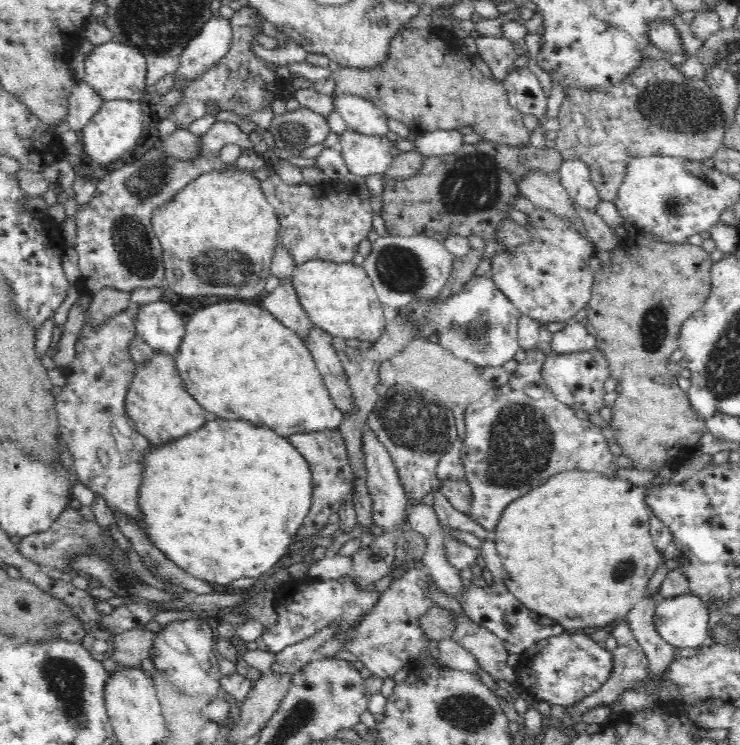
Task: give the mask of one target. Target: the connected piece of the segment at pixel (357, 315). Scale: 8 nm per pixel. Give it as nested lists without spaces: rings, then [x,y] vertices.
[[[310,260],[294,268],[292,284],[313,326],[323,328],[333,337],[341,336],[346,340],[357,338],[373,343],[387,326],[383,304],[378,299],[371,278],[362,265],[353,261]]]

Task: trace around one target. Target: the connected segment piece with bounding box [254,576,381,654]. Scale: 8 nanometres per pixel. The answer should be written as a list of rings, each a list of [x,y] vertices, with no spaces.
[[[316,576],[290,578],[282,584],[275,600],[278,620],[274,628],[261,627],[260,636],[254,641],[258,643],[258,649],[278,654],[288,645],[306,640],[314,632],[320,632],[322,628],[342,618],[344,621],[341,628],[350,629],[370,614],[370,610],[376,606],[380,596],[381,594],[376,590],[370,593],[360,593],[360,589],[356,589],[353,581],[340,582],[339,579],[334,578],[320,580]]]

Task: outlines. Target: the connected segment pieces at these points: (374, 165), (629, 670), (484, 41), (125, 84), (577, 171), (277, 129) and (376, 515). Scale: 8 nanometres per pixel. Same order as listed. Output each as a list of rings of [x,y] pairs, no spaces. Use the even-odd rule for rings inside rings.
[[[346,130],[340,136],[339,149],[349,168],[350,178],[383,174],[393,160],[391,147],[379,136],[366,136]]]
[[[625,617],[624,619],[617,621],[609,630],[611,636],[618,641],[618,648],[614,650],[615,670],[612,672],[612,675],[610,675],[611,678],[608,679],[608,682],[606,682],[598,692],[586,696],[586,698],[579,704],[576,704],[576,706],[566,708],[566,712],[568,712],[567,715],[570,716],[570,720],[572,721],[574,721],[576,715],[580,716],[587,708],[592,708],[596,705],[610,705],[612,702],[618,700],[624,692],[636,691],[636,688],[638,688],[640,684],[644,684],[649,678],[649,659],[645,654],[644,648],[636,639],[628,618]]]
[[[482,36],[465,43],[466,49],[476,53],[492,70],[492,74],[501,81],[510,72],[509,66],[518,57],[514,52],[512,41],[504,37]]]
[[[113,40],[96,46],[84,60],[87,85],[100,95],[104,102],[127,100],[136,102],[145,94],[148,61],[137,48],[118,44]]]
[[[563,161],[556,177],[566,188],[568,197],[576,206],[594,212],[601,203],[598,190],[592,183],[590,170],[584,162]]]
[[[300,107],[294,112],[284,112],[272,118],[266,131],[269,141],[287,142],[296,153],[316,144],[322,144],[330,133],[324,117]]]
[[[364,429],[361,436],[361,449],[364,453],[364,466],[366,469],[365,486],[368,494],[373,500],[372,518],[374,524],[381,527],[383,531],[389,531],[396,528],[405,517],[405,506],[407,504],[407,496],[404,487],[401,485],[396,463],[390,455],[390,451],[386,445],[380,441],[374,430]]]

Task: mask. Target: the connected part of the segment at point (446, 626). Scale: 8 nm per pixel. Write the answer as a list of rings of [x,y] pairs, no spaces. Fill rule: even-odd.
[[[430,606],[420,616],[418,625],[420,631],[431,640],[442,640],[442,638],[453,638],[456,628],[454,612],[438,606]]]

